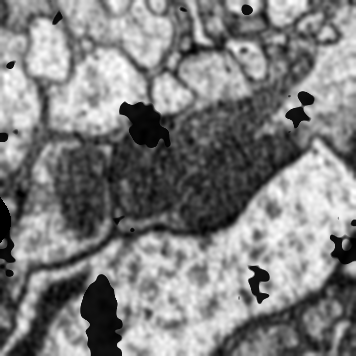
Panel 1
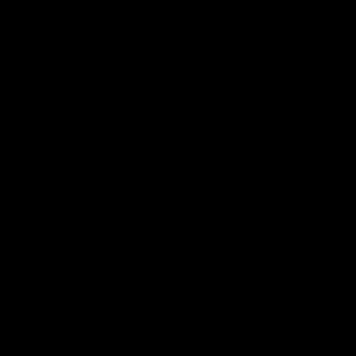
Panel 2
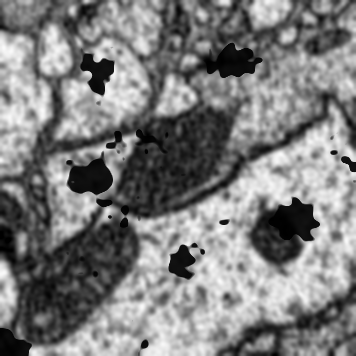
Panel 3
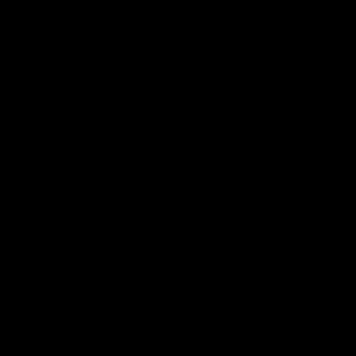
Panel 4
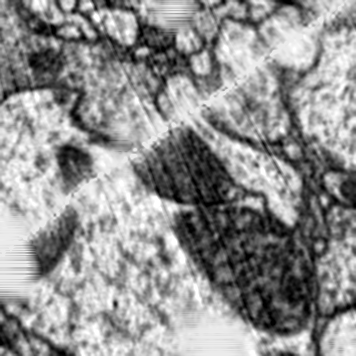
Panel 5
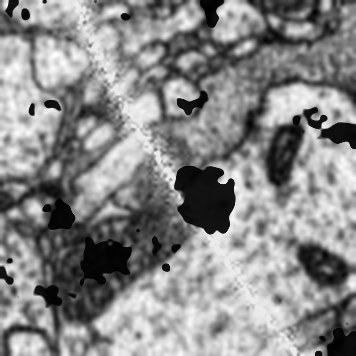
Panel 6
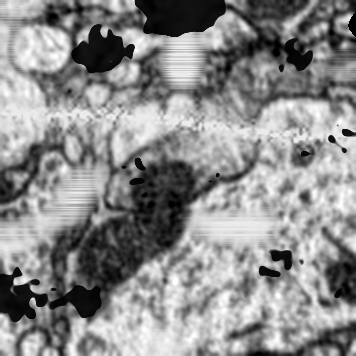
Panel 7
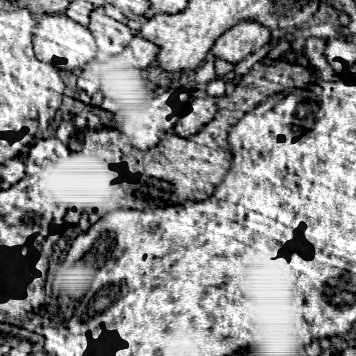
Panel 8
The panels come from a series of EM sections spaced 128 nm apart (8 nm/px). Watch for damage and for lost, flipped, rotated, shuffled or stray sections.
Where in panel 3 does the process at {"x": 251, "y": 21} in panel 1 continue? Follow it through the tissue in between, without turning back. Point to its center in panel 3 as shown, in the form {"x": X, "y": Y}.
{"x": 236, "y": 24}

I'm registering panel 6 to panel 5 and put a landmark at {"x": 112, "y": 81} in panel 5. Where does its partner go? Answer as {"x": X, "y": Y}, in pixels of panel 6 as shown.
{"x": 244, "y": 77}

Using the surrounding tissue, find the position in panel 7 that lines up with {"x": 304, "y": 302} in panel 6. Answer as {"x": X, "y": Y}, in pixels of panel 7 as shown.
{"x": 323, "y": 315}

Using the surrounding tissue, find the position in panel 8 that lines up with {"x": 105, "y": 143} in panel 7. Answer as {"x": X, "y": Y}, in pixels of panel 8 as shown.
{"x": 100, "y": 144}

